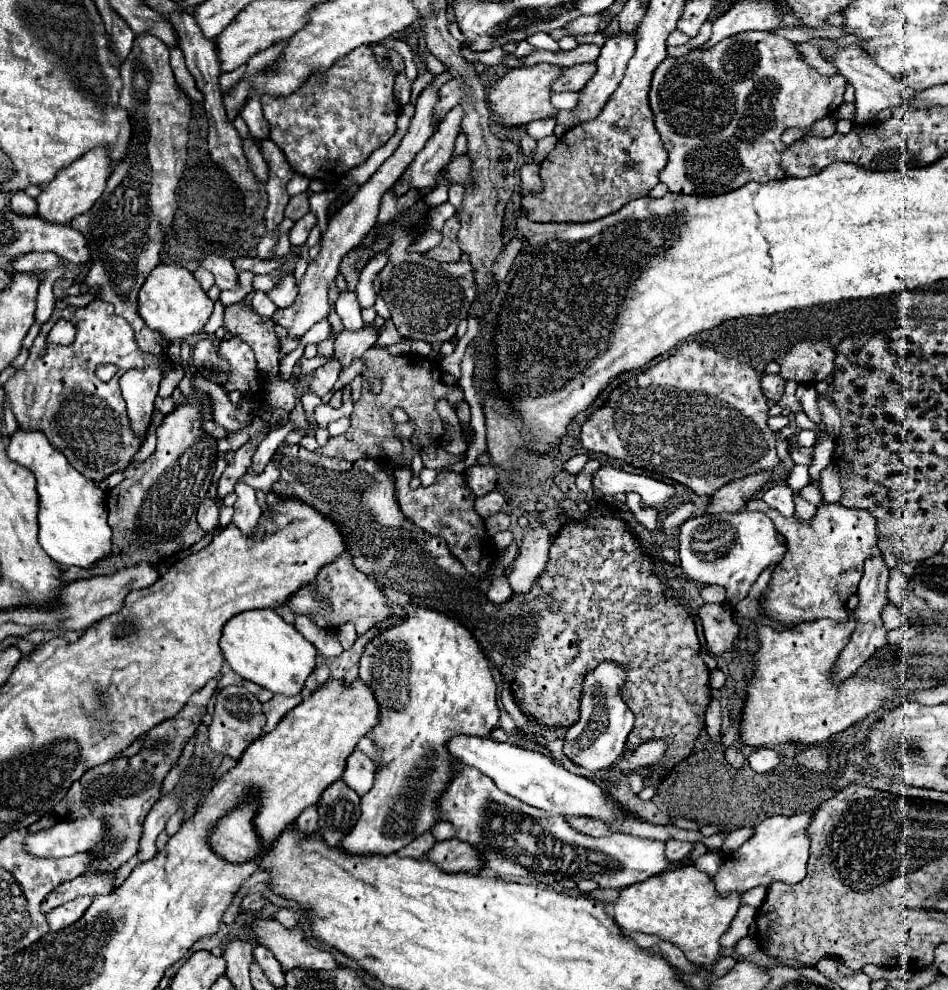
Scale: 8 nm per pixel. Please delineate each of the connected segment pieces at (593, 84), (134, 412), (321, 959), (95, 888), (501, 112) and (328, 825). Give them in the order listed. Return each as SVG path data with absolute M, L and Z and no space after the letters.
M637 30L619 32L617 36L607 38L601 56L597 58L597 72L581 92L577 104L577 118L573 126L591 120L605 106L605 100L613 94L621 82L627 62L637 48Z
M149 366L145 370L129 370L119 378L123 400L127 402L127 414L131 422L131 430L141 438L151 424L153 402L159 390L161 370L157 366Z
M259 920L255 922L255 932L255 940L269 946L283 970L335 970L339 966L331 952L313 946L299 926L285 928L277 920Z
M91 868L89 872L77 876L75 880L69 880L65 884L59 884L47 898L41 908L49 912L51 908L57 908L77 896L97 896L97 894L109 894L115 888L115 872L111 870L99 870Z
M537 64L533 68L511 68L503 80L499 78L491 86L489 102L493 112L497 114L497 122L505 126L521 126L529 124L539 118L553 118L557 116L557 108L551 104L551 86L559 80L561 66L555 64Z
M337 780L323 792L323 796L317 804L317 812L319 812L319 834L323 836L327 846L333 848L351 832L351 828L355 826L355 818L359 818L359 814L361 814L359 796L343 780Z

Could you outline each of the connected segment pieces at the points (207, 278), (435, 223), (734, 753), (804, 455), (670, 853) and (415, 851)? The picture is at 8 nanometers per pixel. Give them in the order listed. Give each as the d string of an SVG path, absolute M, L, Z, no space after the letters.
M199 268L197 272L193 272L193 276L201 282L201 286L203 286L205 292L215 284L215 276L213 276L209 270L205 270L205 268Z
M449 202L431 208L431 228L433 230L441 230L445 220L449 220L453 214L455 214L455 208Z
M727 748L727 750L725 750L725 760L727 760L733 768L741 768L745 758L743 758L741 748Z
M793 448L791 458L793 458L795 464L811 466L813 464L813 448Z
M669 840L669 842L667 842L665 856L667 856L667 860L671 860L671 862L679 862L679 860L683 860L683 858L691 852L691 848L693 848L693 844L691 844L691 842Z
M423 832L419 838L415 838L411 844L407 844L405 848L401 848L397 852L397 856L405 856L405 858L421 858L431 846L435 844L435 838L431 832Z

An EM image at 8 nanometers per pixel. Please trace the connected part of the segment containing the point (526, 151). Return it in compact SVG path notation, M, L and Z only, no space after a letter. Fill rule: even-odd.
M526 135L521 139L519 145L524 155L525 164L536 164L537 162L533 159L533 151L536 148L536 141Z

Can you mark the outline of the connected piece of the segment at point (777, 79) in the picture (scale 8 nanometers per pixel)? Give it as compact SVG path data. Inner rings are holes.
M739 32L709 50L693 50L681 58L667 56L657 66L649 92L655 126L669 152L669 164L659 174L659 180L667 184L669 192L717 196L737 190L751 180L769 182L787 178L781 168L781 156L787 150L781 134L787 128L805 130L815 120L831 116L843 104L845 84L847 80L841 74L819 74L797 50L797 44L773 32Z

